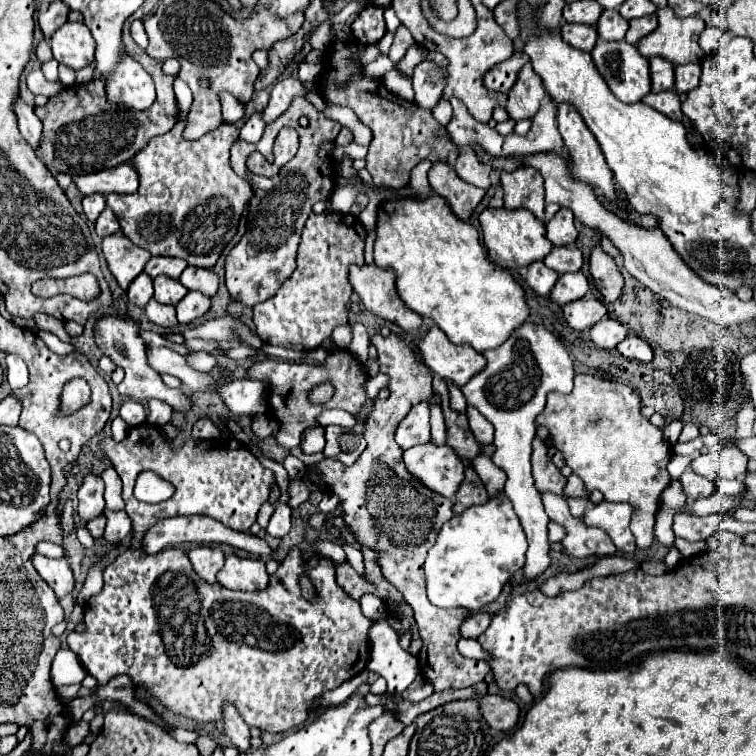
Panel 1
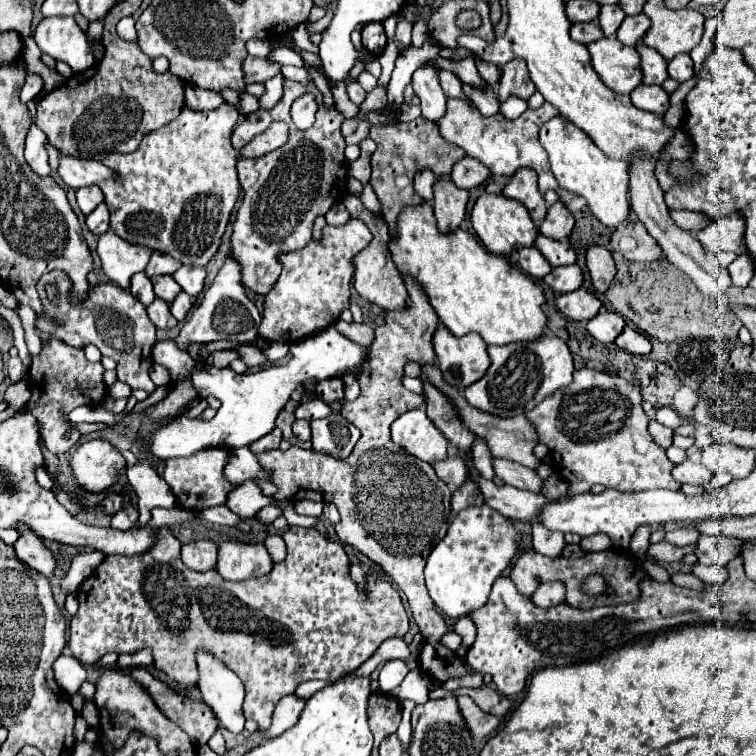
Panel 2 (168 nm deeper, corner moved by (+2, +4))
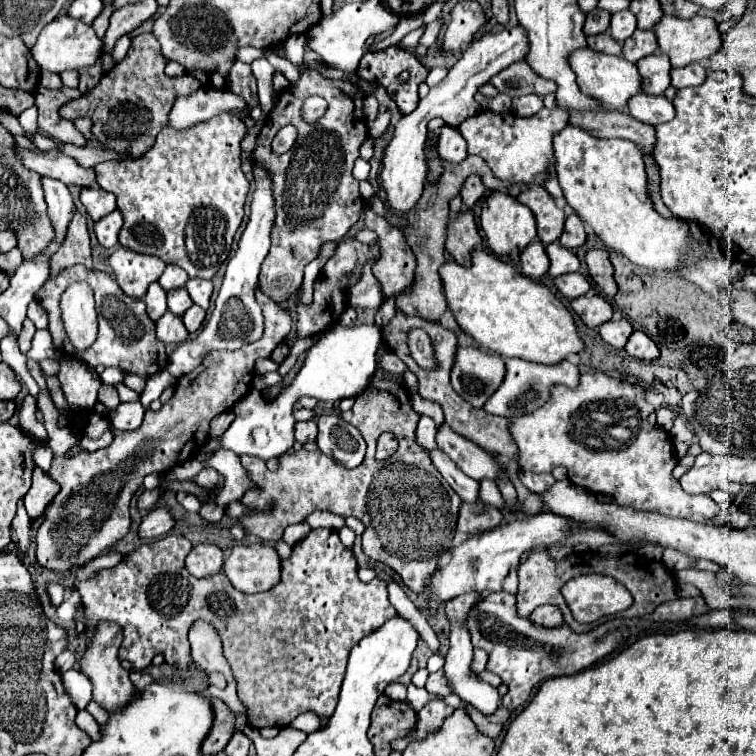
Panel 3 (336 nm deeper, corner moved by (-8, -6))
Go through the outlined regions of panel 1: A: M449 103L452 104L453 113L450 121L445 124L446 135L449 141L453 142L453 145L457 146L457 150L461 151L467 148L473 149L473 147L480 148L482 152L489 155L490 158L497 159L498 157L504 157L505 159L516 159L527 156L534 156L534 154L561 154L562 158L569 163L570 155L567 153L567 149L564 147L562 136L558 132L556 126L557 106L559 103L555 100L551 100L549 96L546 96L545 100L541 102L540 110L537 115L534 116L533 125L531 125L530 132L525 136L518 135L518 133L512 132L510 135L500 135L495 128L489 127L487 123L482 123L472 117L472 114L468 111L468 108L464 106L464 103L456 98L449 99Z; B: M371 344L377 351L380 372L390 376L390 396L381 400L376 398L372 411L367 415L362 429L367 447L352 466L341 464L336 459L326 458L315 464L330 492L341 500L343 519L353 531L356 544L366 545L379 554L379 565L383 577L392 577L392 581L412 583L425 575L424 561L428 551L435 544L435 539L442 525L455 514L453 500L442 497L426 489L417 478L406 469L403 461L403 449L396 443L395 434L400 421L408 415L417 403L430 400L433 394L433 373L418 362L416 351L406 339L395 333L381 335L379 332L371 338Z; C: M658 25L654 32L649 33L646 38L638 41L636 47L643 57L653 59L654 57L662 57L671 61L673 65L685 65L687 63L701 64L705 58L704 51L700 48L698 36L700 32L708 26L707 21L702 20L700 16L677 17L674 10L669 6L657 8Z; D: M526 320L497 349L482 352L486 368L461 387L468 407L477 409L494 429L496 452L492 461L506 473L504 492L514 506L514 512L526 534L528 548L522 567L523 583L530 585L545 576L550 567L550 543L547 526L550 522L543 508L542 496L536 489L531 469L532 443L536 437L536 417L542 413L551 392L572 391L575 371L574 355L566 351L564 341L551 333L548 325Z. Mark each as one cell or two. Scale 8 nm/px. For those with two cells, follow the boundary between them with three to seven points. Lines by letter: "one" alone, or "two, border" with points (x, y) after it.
A: one
B: one
C: one
D: one

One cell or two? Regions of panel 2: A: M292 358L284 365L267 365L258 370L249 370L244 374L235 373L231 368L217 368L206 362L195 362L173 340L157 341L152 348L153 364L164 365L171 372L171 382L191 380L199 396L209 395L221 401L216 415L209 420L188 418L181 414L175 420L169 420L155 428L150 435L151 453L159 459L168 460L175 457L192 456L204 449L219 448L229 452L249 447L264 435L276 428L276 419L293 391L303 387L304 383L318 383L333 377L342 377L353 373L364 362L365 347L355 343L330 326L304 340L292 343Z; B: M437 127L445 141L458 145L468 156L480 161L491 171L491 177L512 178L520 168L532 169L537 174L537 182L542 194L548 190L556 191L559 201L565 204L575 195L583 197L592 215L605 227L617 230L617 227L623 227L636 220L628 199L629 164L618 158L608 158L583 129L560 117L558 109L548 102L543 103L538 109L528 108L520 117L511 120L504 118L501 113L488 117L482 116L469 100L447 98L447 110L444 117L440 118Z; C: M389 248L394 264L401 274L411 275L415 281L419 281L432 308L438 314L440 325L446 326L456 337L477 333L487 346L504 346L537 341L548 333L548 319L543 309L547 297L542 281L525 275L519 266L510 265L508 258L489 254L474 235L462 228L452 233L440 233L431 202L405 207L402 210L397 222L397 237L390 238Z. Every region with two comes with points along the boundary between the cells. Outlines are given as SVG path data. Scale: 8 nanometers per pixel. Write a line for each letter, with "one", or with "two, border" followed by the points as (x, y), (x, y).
A: one
B: two, border (558, 114), (539, 129), (538, 139), (548, 155), (548, 167), (556, 182), (575, 194)
C: one

